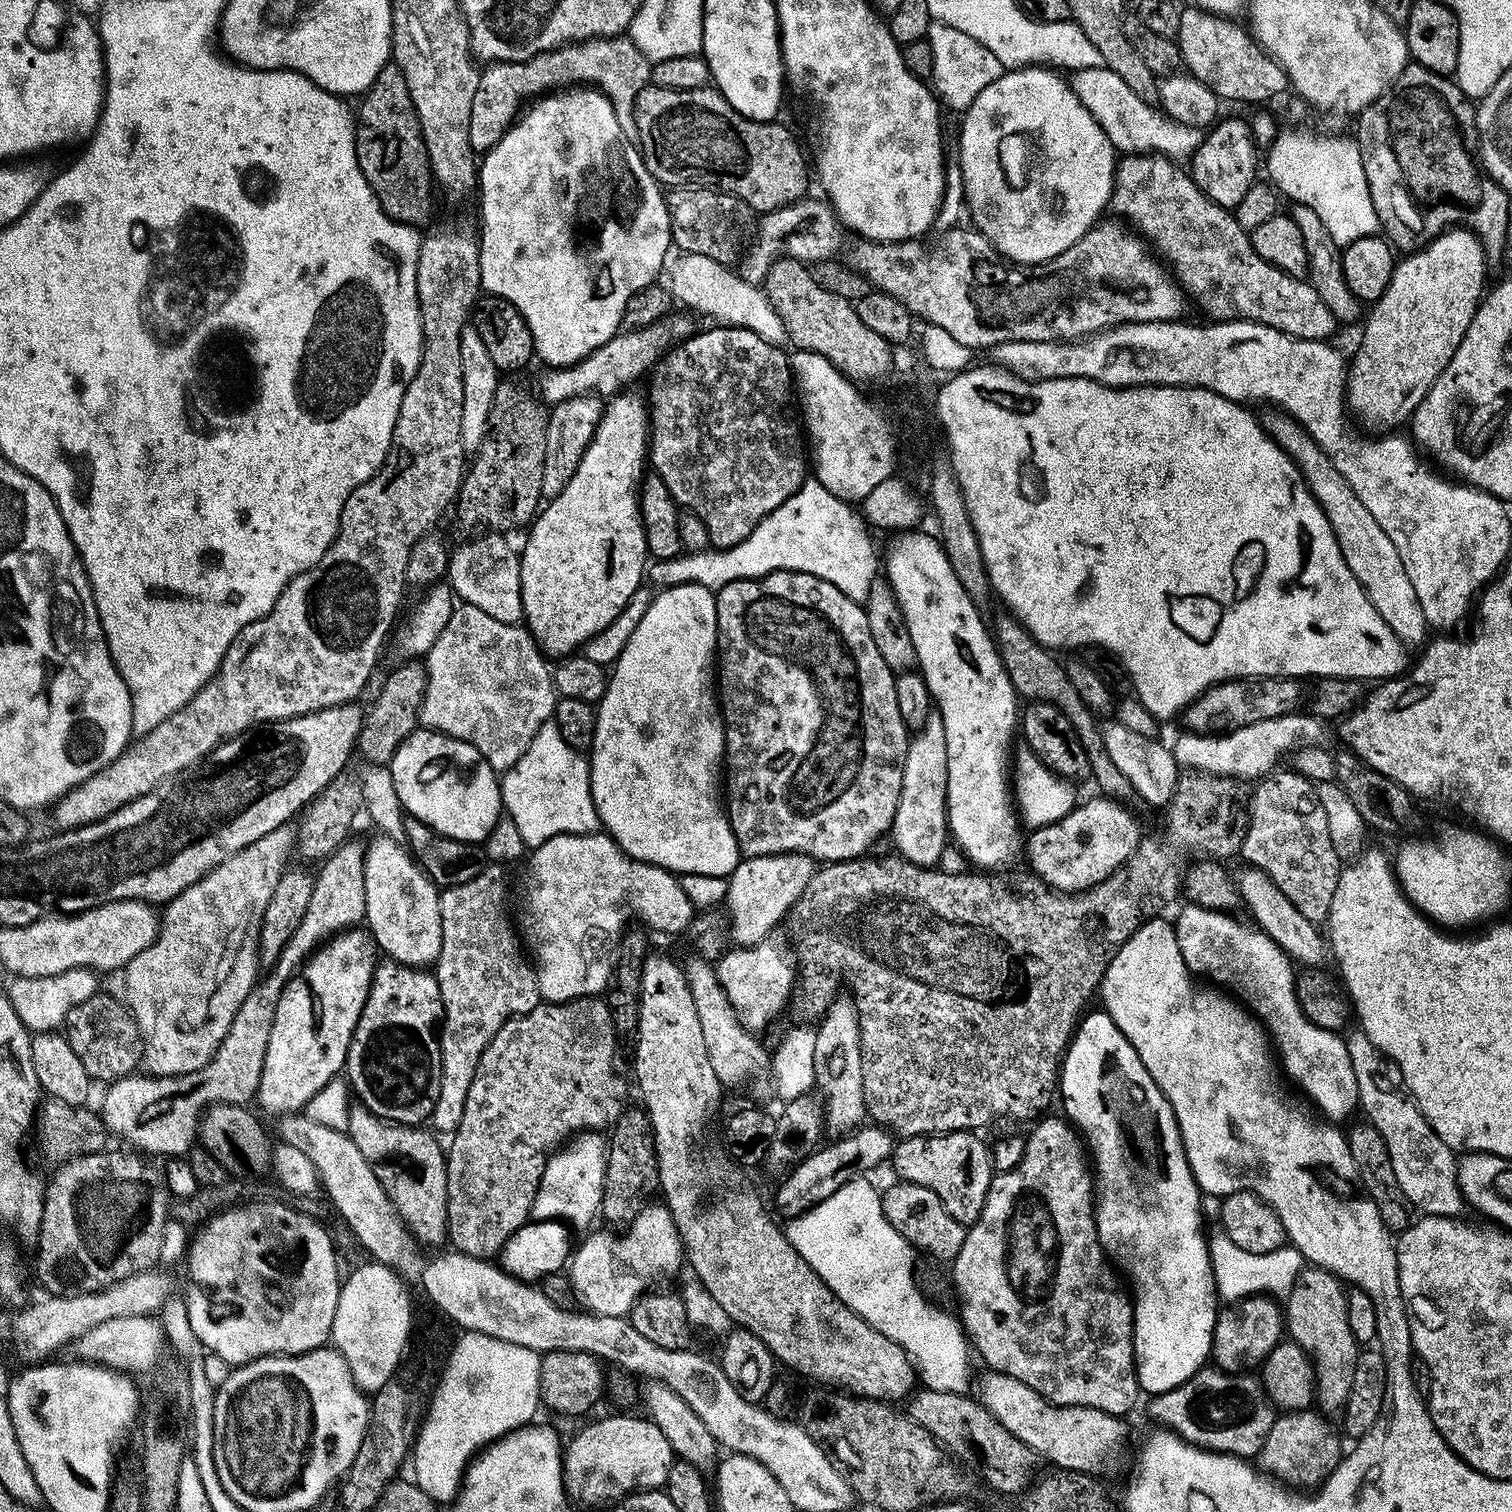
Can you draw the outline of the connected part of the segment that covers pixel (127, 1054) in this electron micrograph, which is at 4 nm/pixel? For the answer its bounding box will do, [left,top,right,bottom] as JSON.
[62,994,142,1082]

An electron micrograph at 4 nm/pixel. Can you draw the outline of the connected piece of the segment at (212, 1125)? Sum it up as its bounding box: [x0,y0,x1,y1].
[198,1104,274,1176]

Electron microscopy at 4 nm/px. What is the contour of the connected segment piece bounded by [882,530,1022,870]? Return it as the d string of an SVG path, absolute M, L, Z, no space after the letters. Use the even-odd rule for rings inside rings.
M901 531L893 535L888 553L885 556L883 553L882 568L888 571L888 585L902 606L902 614L906 614L906 626L910 626L918 671L930 690L935 711L942 718L942 730L946 730L946 798L951 839L977 864L973 864L977 869L1000 868L1003 864L1014 863L1016 855L1022 852L1022 824L1014 811L1014 796L1010 791L1010 748L1008 752L1008 743L1018 732L1018 697L1000 661L1000 649L993 633L980 617L983 616L981 609L962 588L941 541L935 535L927 536L922 531Z

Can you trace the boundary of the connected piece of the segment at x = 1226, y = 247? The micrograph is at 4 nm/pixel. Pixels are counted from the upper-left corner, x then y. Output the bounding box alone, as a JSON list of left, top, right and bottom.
[1110,154,1338,341]

